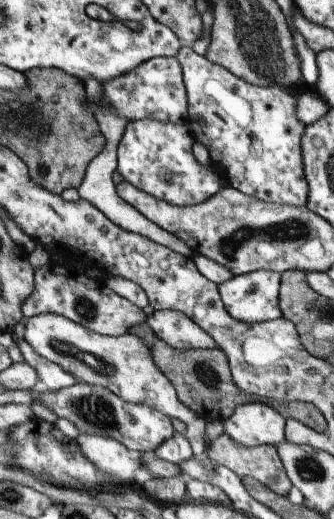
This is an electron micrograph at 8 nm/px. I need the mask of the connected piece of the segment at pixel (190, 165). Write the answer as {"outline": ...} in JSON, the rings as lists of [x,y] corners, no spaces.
{"outline":[[[153,118],[128,121],[116,151],[118,157],[116,170],[136,188],[167,203],[176,206],[194,206],[203,203],[225,188],[226,181],[213,168],[205,167],[195,159],[193,144],[194,140],[190,135],[189,127],[183,123],[163,123]]]}

